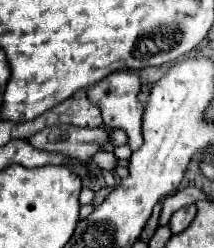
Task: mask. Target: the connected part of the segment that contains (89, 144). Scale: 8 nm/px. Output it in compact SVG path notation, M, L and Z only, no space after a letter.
M49 126L29 138L35 148L49 152L63 152L79 162L89 162L103 146L109 142L109 132L99 128L79 128L79 126Z

